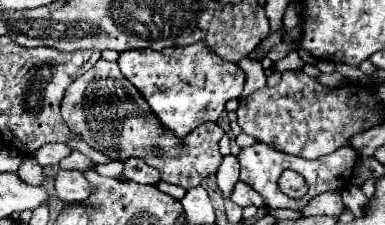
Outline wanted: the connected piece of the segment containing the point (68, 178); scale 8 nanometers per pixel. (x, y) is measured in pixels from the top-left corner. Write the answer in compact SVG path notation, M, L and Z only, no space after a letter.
M59 169L59 173L55 175L55 193L57 193L57 199L61 199L63 203L83 201L91 195L91 191L93 189L89 187L81 171Z

